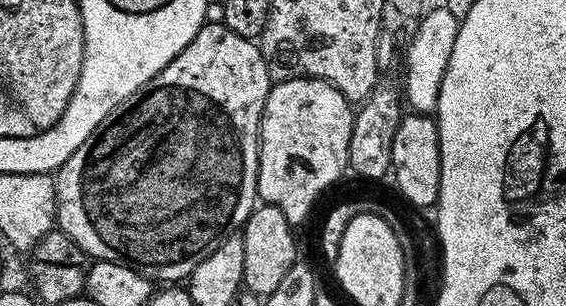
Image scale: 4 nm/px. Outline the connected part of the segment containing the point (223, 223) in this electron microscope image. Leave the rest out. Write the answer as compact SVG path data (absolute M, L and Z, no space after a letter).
M207 23L203 25L199 33L161 69L155 77L148 79L124 103L120 103L113 111L104 118L76 147L76 151L69 157L62 168L57 170L56 180L54 182L54 203L56 206L56 225L66 233L72 243L76 243L83 251L87 258L94 261L115 261L121 265L131 265L137 273L149 277L155 283L182 283L190 276L190 272L220 243L224 243L229 237L235 236L245 225L246 220L250 218L250 212L256 208L256 202L259 200L258 195L258 142L262 131L262 112L266 106L266 100L270 94L272 78L268 67L264 63L264 55L261 48L251 38L236 35L224 23Z

